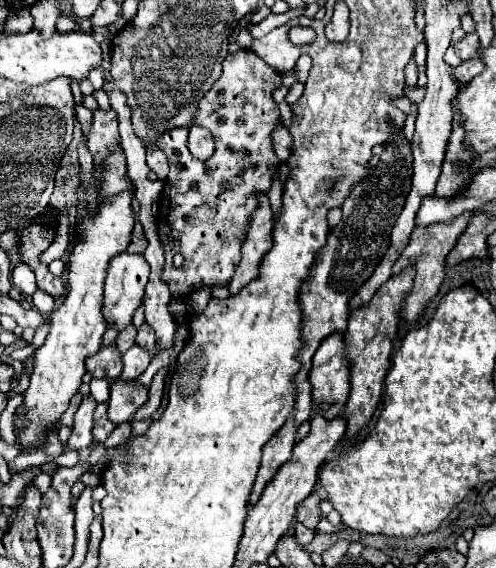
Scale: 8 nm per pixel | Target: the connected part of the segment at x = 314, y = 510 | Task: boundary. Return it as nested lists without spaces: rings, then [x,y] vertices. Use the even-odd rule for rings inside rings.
[[[317,492],[309,494],[309,496],[307,496],[299,506],[297,506],[297,516],[295,516],[295,520],[297,520],[297,522],[301,522],[303,526],[307,526],[307,528],[315,530],[315,526],[317,526],[319,518],[321,518],[319,502],[321,502],[321,498],[319,498],[319,494],[317,494]]]

